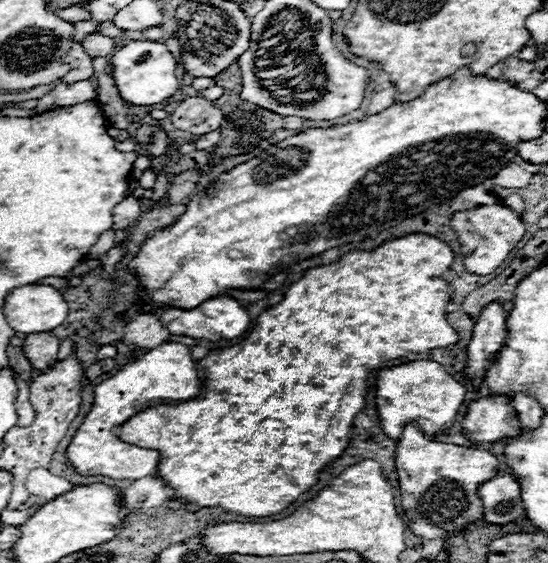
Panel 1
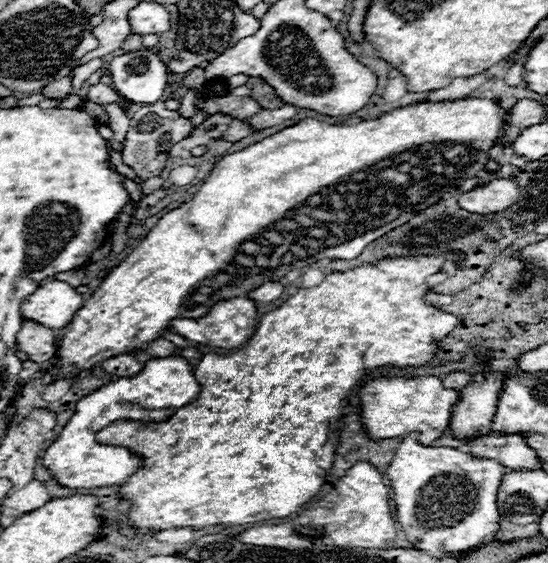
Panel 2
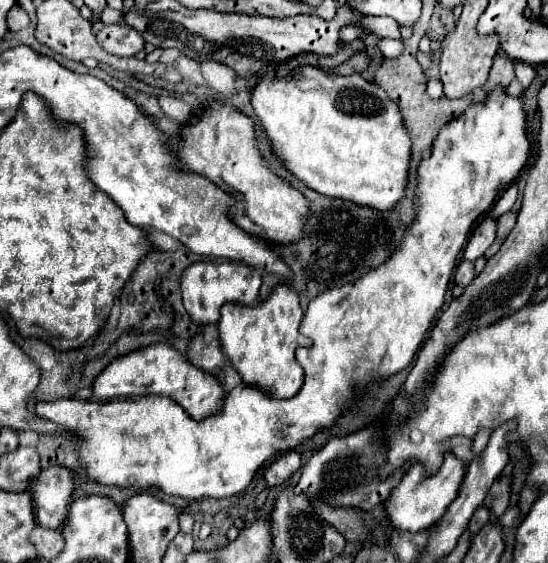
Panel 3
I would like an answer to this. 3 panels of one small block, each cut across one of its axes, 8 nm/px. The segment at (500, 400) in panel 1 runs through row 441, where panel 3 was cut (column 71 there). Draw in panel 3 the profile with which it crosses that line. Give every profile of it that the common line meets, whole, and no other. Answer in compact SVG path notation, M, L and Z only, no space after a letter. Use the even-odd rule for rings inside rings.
M50 466L40 472L30 490L34 496L38 524L46 528L60 528L76 490L76 474L64 466Z

